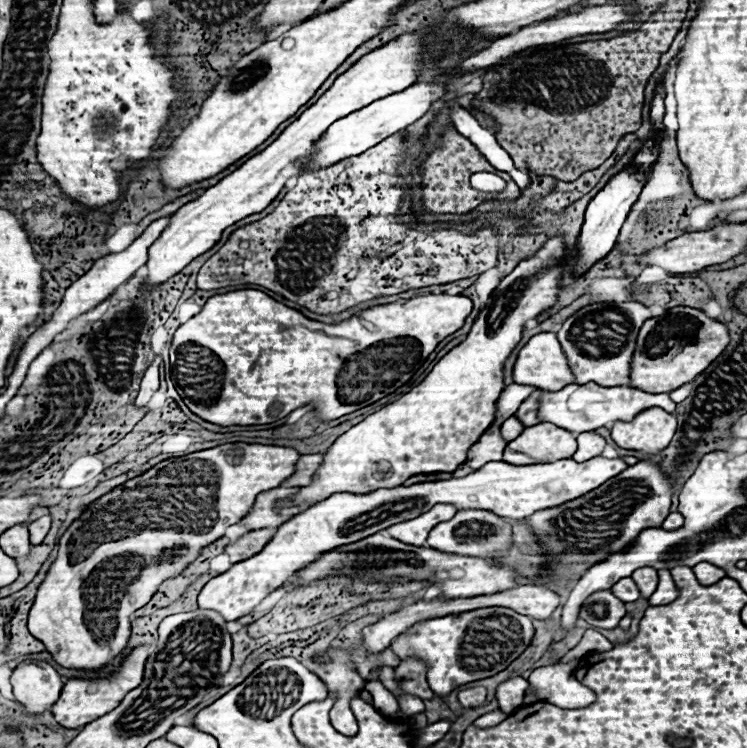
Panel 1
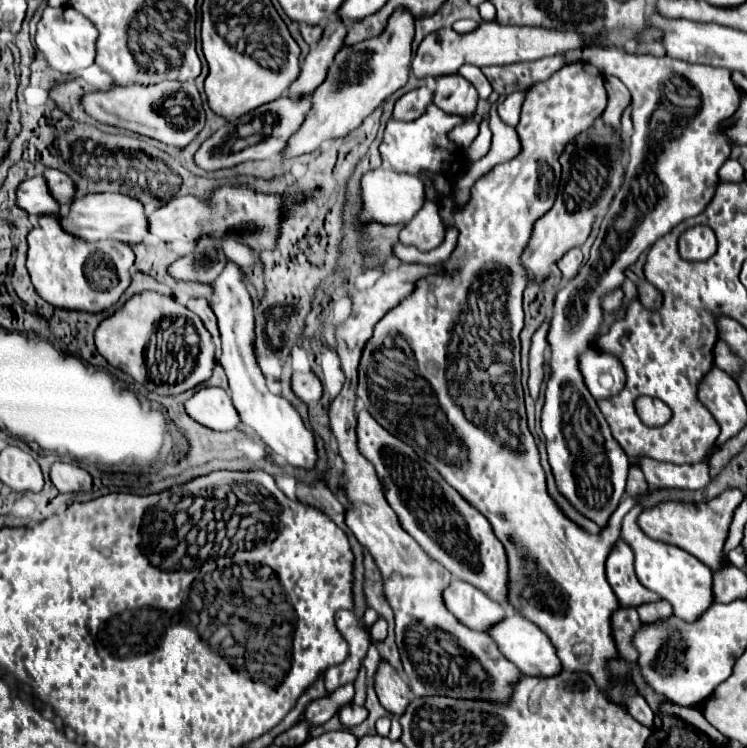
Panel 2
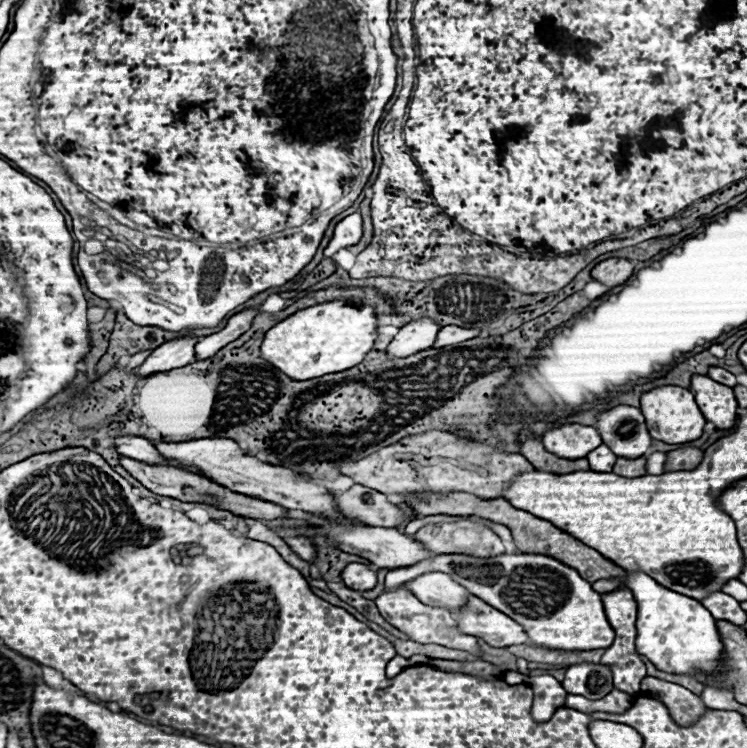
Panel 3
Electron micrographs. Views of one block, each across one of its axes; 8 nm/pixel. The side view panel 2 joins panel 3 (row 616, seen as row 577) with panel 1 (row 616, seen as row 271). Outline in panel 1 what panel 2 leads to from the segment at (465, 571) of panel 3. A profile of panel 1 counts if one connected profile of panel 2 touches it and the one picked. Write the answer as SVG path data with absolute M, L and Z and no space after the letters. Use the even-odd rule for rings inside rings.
M498 606L496 608L480 608L480 610L472 610L472 612L464 612L464 614L431 618L418 624L414 624L406 634L400 634L398 640L392 644L392 648L400 658L414 656L414 658L428 662L430 686L432 686L434 694L438 694L440 698L446 698L452 690L456 690L462 684L468 684L474 680L484 680L484 678L490 678L490 676L506 670L514 662L514 658L518 658L530 646L532 636L534 636L534 626L528 616L522 616L510 608L498 608Z

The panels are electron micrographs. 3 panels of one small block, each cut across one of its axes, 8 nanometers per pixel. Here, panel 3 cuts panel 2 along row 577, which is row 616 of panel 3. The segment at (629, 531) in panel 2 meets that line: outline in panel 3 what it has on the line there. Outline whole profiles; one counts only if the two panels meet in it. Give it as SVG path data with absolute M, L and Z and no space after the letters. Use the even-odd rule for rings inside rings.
M626 572L626 586L632 590L638 604L636 650L646 656L658 670L698 678L700 672L710 672L720 666L722 644L716 630L716 620L700 602L676 594L648 578L648 574L640 572Z

